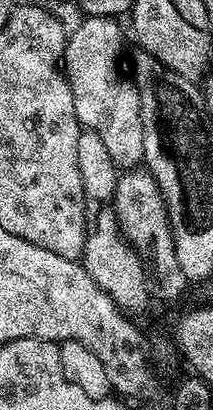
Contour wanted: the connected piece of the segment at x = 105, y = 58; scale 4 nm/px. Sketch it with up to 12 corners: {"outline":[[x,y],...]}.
{"outline":[[82,18],[64,71],[76,118],[119,169],[143,163],[122,28]]}

